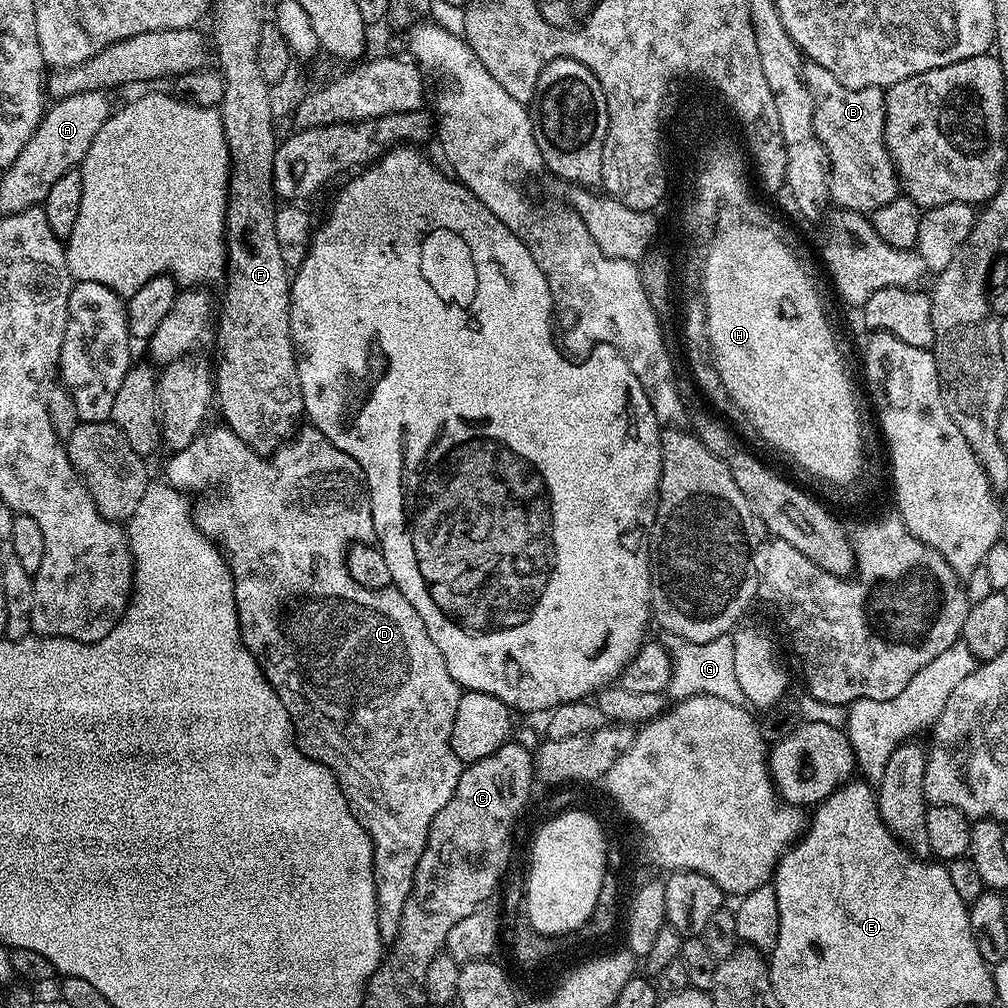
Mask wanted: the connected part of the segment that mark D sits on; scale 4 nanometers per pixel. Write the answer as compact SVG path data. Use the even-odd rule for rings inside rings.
M219 426L220 428L212 428L205 431L203 434L196 435L188 445L177 452L171 453L167 458L168 465L165 466L164 472L166 475L167 483L171 484L172 487L183 490L185 493L193 494L192 492L200 492L204 487L207 486L211 480L216 480L216 484L220 487L220 496L216 492L212 492L209 496L204 496L200 501L195 501L194 507L192 508L192 521L196 524L196 529L207 536L209 540L215 542L223 551L226 553L227 559L231 561L232 565L230 568L232 574L232 585L234 586L234 598L236 599L236 614L240 620L240 636L244 639L244 645L252 651L252 655L256 657L256 660L260 664L260 669L264 671L264 679L270 682L270 686L278 694L278 698L282 698L282 706L286 706L288 711L288 718L290 721L290 727L294 733L295 739L298 741L301 748L308 753L312 759L316 760L320 764L324 764L330 769L336 776L337 782L340 783L340 789L342 794L346 798L346 802L350 806L350 810L354 814L356 821L368 831L368 837L372 839L372 865L374 866L374 886L376 887L376 913L378 914L378 930L380 931L381 941L391 942L395 940L398 930L400 929L400 923L402 922L402 910L406 906L406 898L410 894L412 889L412 879L414 878L415 868L418 866L419 859L422 856L423 848L427 844L427 836L430 834L431 823L434 822L435 815L438 814L446 802L450 800L450 796L454 794L454 788L458 783L460 771L462 765L458 754L454 754L454 750L450 746L450 730L454 726L454 710L458 710L458 702L462 695L462 689L459 684L454 682L454 678L450 678L450 670L446 670L446 662L442 658L442 654L438 650L438 646L434 646L434 638L430 638L430 634L426 630L426 626L422 622L422 618L418 618L418 612L414 606L410 605L410 602L406 601L405 596L398 591L394 586L383 588L382 590L366 590L364 587L358 585L354 578L350 578L348 571L345 568L345 558L347 556L347 545L349 542L352 544L370 544L376 540L376 531L374 530L374 514L372 513L372 500L368 496L368 483L364 477L364 471L362 466L358 466L358 462L354 462L354 458L350 458L350 454L346 454L342 450L338 450L338 446L334 446L334 442L330 442L330 438L326 438L326 434L322 434L317 428L311 426L304 426L295 433L294 438L289 439L280 445L279 448L269 457L261 456L256 453L255 450L251 449L246 442L238 438L237 434L234 434L231 429L227 426Z

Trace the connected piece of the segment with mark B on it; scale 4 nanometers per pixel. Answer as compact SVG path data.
M808 62L804 65L804 84L810 90L812 102L814 104L814 134L818 138L818 142L824 147L824 152L828 156L828 194L831 203L836 203L835 207L840 210L849 212L862 212L871 214L877 212L882 206L886 206L886 202L895 200L901 195L900 178L896 174L896 168L892 165L892 159L888 153L888 147L884 141L884 93L883 88L847 88L842 86L842 82L838 82L838 78L834 78L834 74L830 74L830 70L826 70L822 66Z

